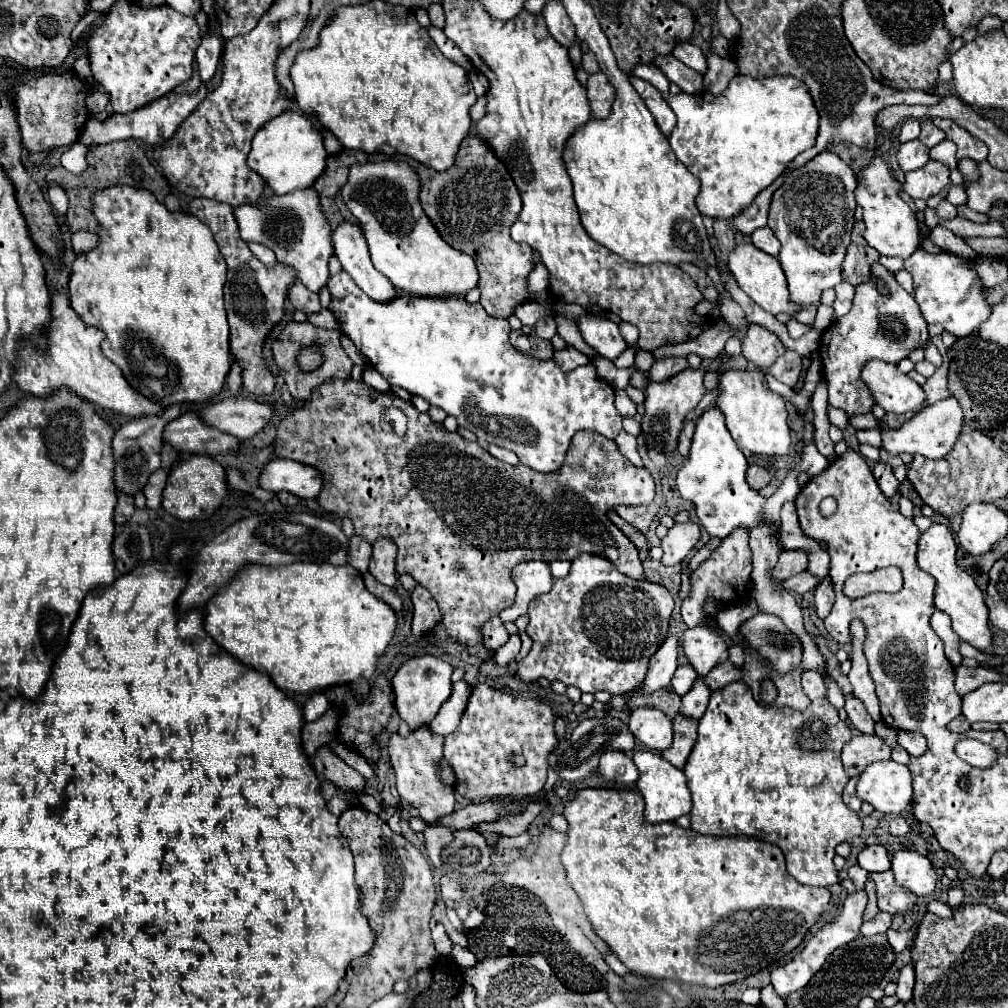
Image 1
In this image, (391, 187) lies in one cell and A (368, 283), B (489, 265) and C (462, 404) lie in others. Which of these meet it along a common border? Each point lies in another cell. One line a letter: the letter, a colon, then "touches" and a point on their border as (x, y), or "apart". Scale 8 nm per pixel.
A: touches (372, 262)
B: touches (434, 224)
C: touches (431, 295)

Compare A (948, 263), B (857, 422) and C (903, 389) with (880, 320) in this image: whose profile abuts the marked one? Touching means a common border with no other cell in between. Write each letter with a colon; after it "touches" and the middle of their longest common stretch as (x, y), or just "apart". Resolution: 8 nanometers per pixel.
A: touches (920, 310)
B: touches (860, 414)
C: touches (864, 381)

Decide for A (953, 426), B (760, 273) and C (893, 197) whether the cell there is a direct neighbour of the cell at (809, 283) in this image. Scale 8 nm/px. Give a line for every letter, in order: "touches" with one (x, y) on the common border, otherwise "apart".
A: apart
B: touches (787, 283)
C: touches (854, 190)

